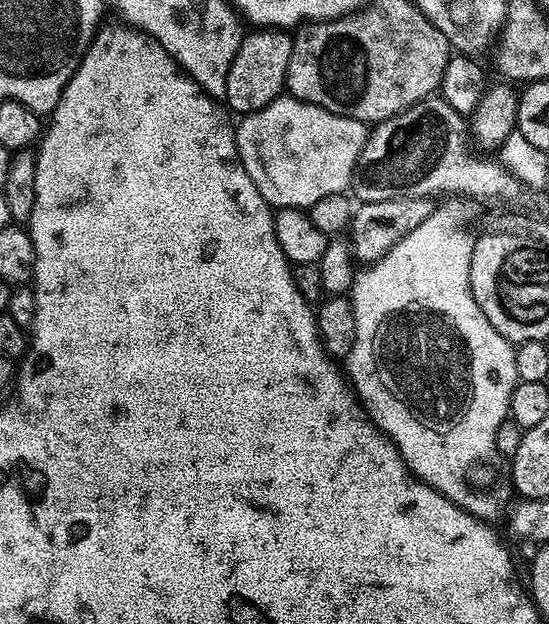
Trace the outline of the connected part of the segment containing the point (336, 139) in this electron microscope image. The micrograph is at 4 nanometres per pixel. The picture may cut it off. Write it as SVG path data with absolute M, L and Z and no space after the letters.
M291 95L275 97L266 107L243 114L239 121L235 131L240 162L246 167L246 175L250 175L258 187L262 199L276 209L308 211L318 199L345 192L352 184L356 161L370 132L369 126L363 121L331 113L320 105Z

